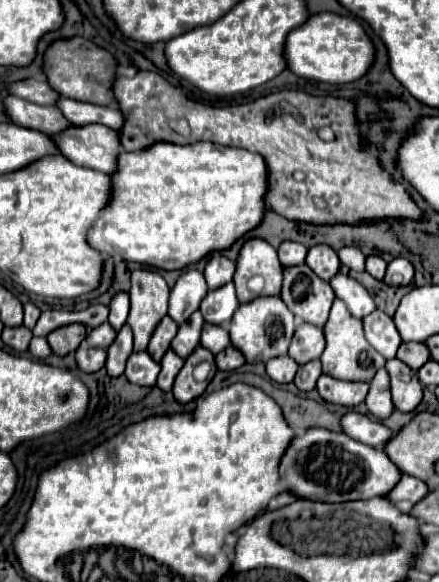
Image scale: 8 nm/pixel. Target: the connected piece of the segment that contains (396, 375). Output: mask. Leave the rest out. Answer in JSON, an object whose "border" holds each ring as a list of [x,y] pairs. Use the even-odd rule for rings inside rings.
{"border":[[[389,359],[385,369],[391,377],[391,397],[395,409],[403,413],[413,411],[423,397],[423,385],[413,377],[411,369],[399,359]]]}

